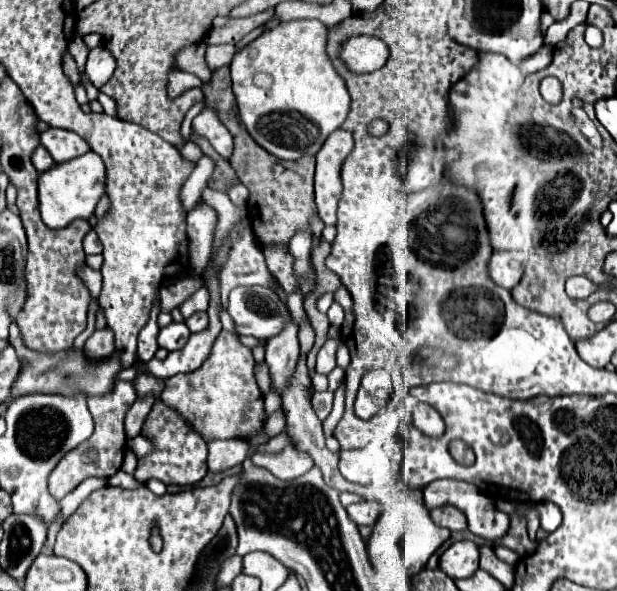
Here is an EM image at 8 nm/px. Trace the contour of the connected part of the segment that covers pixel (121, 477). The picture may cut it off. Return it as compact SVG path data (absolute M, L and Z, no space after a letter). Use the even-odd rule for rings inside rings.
M118 471L115 475L110 477L108 479L108 485L121 487L123 489L136 489L141 486L132 475L124 471Z

